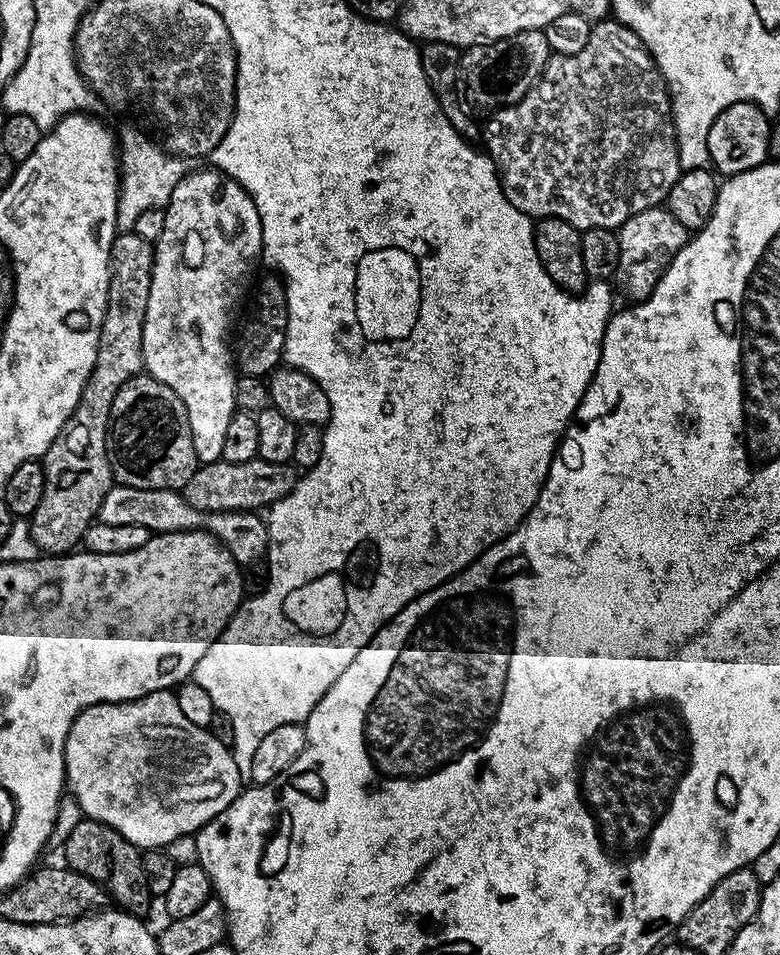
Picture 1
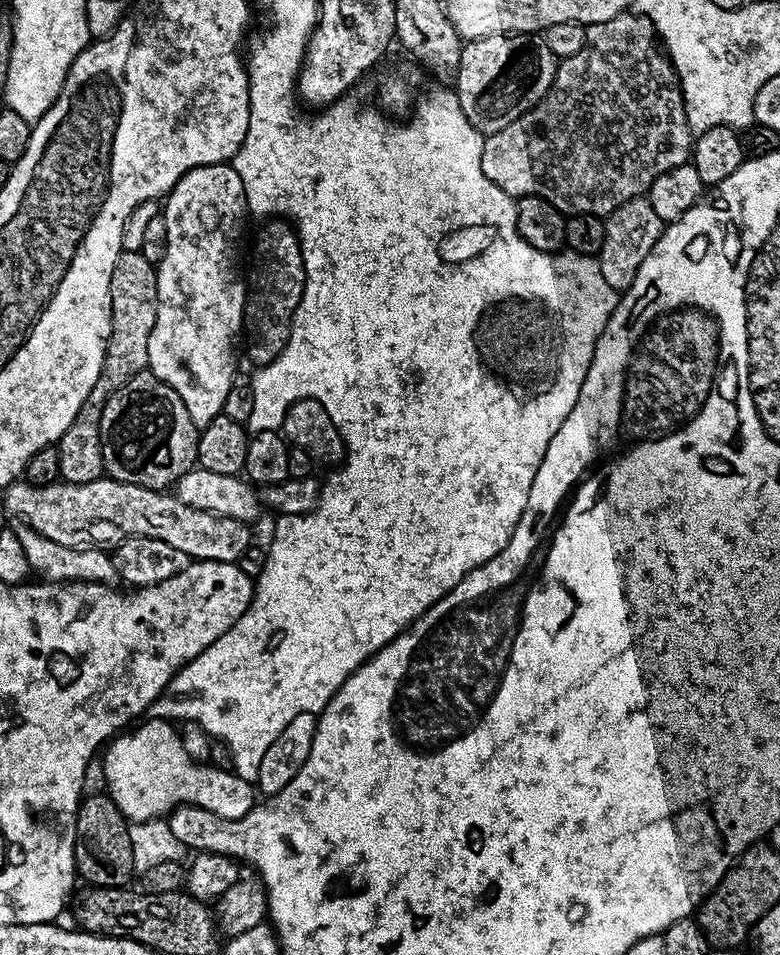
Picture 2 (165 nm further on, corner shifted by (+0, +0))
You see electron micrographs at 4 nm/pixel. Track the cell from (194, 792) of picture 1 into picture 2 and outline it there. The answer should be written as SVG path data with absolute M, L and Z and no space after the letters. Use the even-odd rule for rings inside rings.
M148 718L140 723L137 723L131 730L121 731L102 752L107 791L110 793L112 801L118 806L120 813L129 821L158 820L167 817L172 809L185 804L210 810L224 820L240 820L251 808L256 807L258 792L249 781L237 776L235 771L229 770L227 767L225 767L226 769L200 768L204 766L193 760L180 740L179 731L175 727L172 729L173 725L169 721Z

